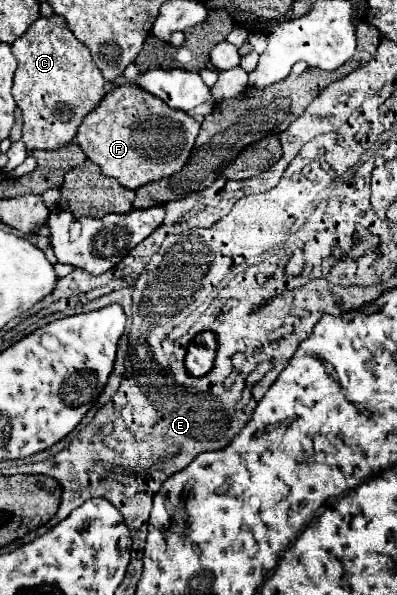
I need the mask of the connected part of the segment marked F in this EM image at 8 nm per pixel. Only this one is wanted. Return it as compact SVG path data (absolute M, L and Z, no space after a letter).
M120 84L84 118L74 142L84 150L88 160L100 166L104 176L112 176L122 186L136 190L178 172L192 152L198 130L200 124L186 112L172 110L164 100L136 84Z

